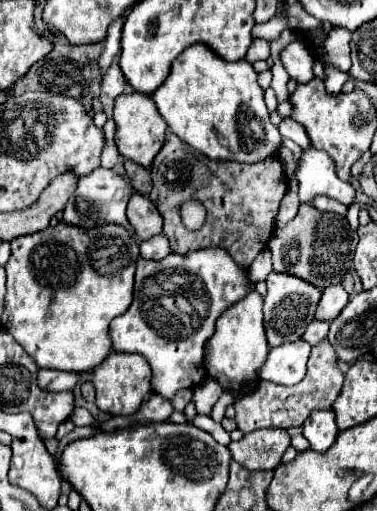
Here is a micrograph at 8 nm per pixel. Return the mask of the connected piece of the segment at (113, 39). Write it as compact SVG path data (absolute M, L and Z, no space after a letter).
M122 19L112 23L112 27L108 29L108 35L106 35L106 41L104 41L104 53L100 57L100 69L102 71L108 69L114 55L120 51L120 31L122 31Z

